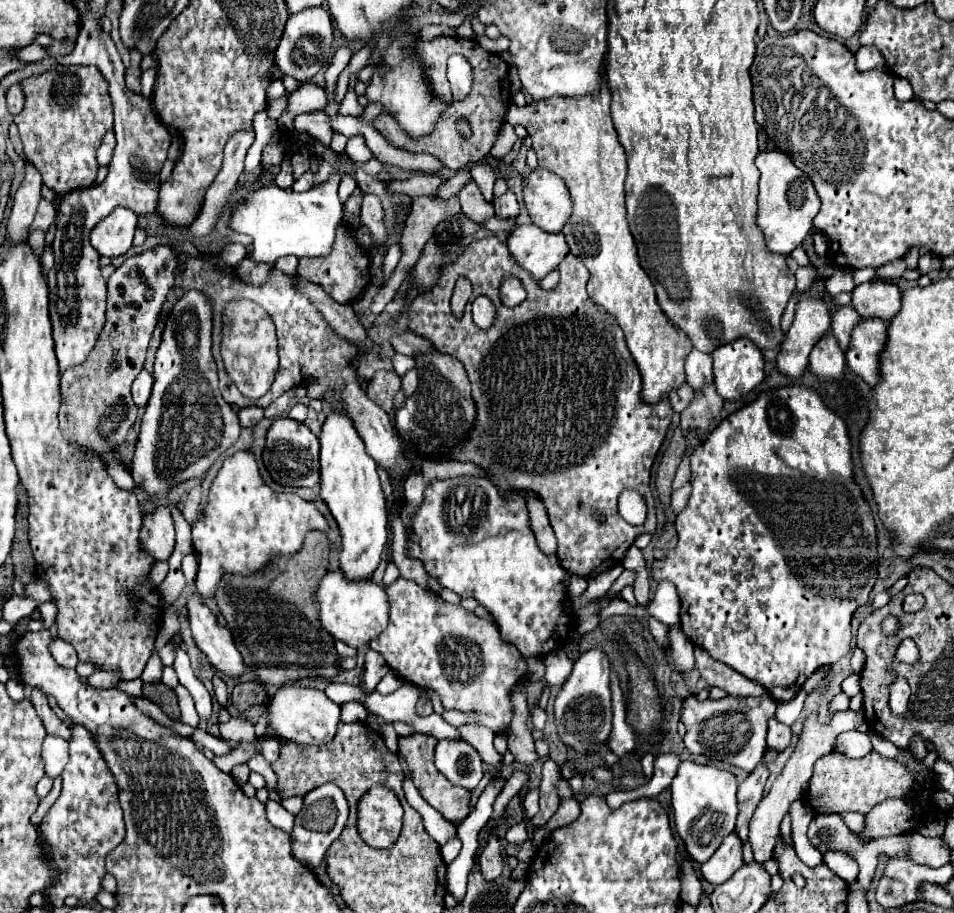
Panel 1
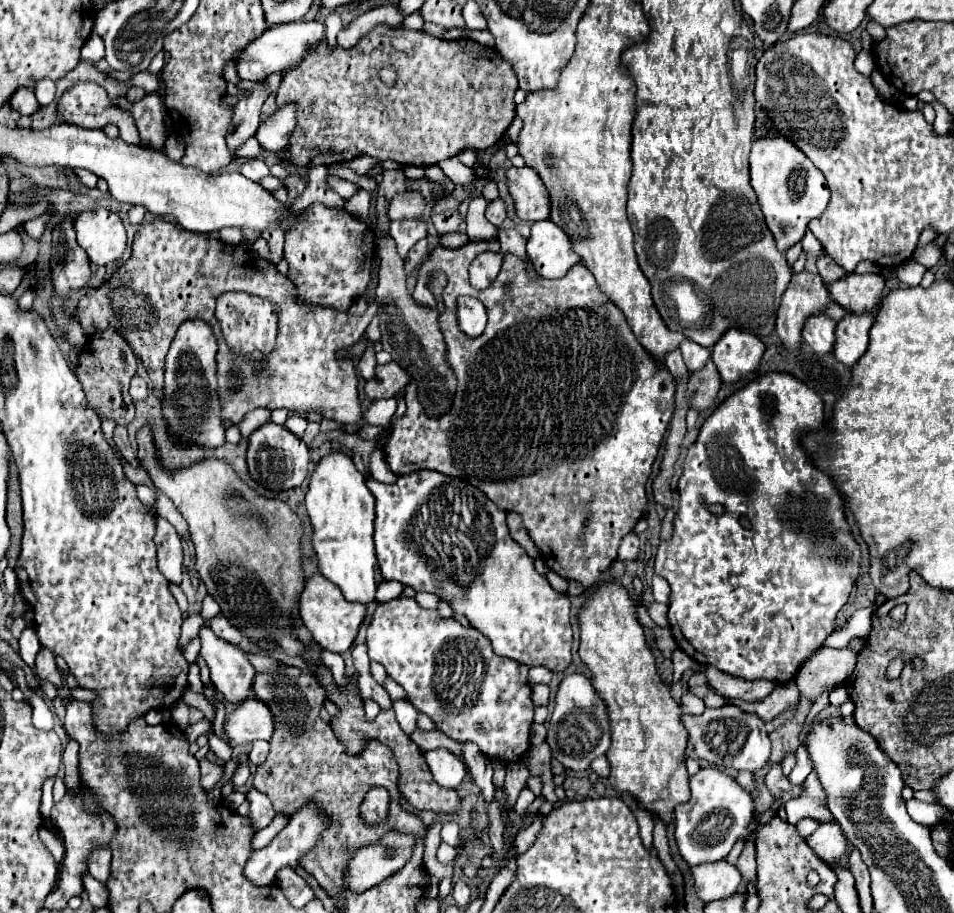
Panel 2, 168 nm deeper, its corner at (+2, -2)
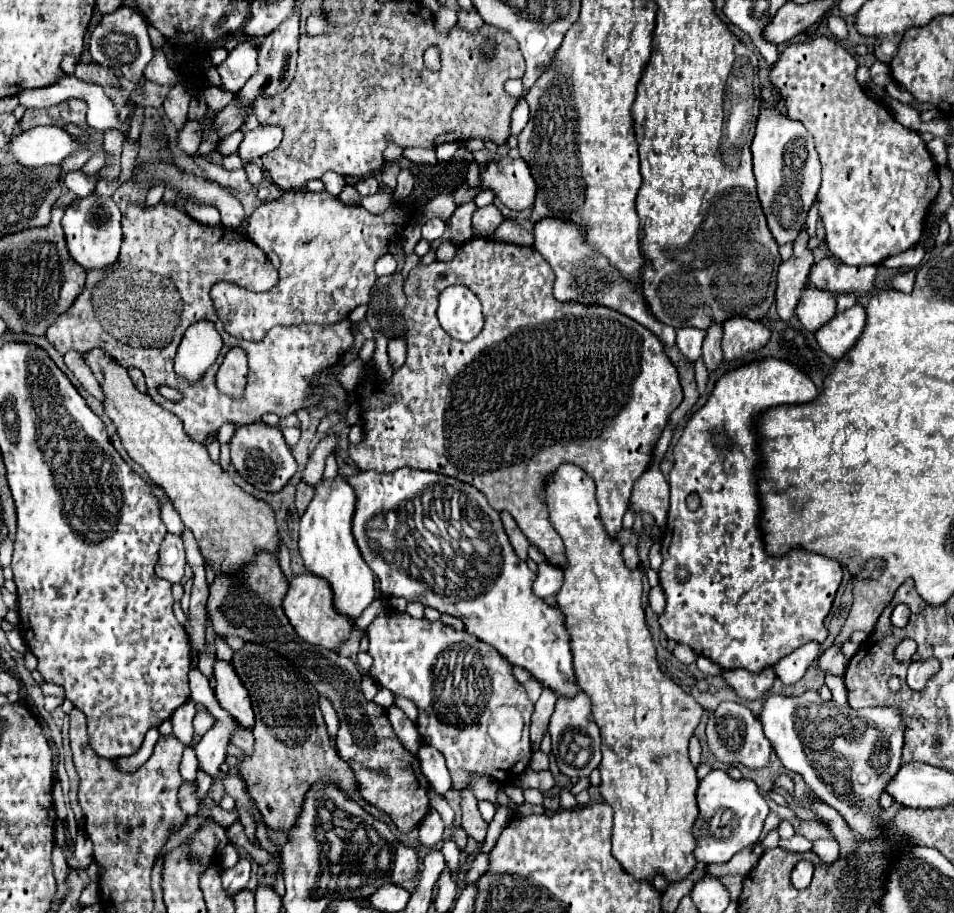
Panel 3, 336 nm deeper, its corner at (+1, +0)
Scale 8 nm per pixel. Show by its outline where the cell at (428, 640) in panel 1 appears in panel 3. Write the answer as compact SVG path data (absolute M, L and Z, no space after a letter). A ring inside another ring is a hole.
M386 609L374 617L366 629L366 637L370 639L368 653L374 659L370 677L394 695L416 703L420 711L416 721L418 733L424 743L442 751L454 789L466 787L470 771L488 775L498 783L508 783L522 775L532 757L530 717L534 713L534 705L526 697L524 685L516 681L512 665L492 645L486 645L466 631L456 631L442 621L428 621L426 617L414 619L406 611L400 613L396 609Z

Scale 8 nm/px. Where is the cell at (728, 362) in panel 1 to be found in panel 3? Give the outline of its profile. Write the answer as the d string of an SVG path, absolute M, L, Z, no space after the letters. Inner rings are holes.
M732 317L722 327L724 327L722 337L724 361L734 361L748 353L756 353L770 339L770 331L760 321L750 321L746 317Z

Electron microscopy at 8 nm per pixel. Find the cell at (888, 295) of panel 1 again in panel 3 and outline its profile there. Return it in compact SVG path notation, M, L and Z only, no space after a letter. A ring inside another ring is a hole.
M832 255L814 263L810 269L810 283L832 295L870 293L874 289L874 281L876 281L874 265L852 267L852 265L838 261Z

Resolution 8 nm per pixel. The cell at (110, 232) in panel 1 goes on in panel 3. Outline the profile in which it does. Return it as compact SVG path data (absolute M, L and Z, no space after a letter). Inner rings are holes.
M88 195L84 199L78 199L76 205L68 207L62 217L62 227L64 227L66 243L74 261L80 263L84 269L102 269L116 263L120 243L122 243L120 221L122 221L122 213L110 197Z

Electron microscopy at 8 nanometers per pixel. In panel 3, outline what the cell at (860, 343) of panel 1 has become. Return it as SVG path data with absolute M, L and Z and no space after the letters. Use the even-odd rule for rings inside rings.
M856 303L844 313L836 313L830 323L816 331L816 341L834 359L844 357L860 339L866 325L866 309Z

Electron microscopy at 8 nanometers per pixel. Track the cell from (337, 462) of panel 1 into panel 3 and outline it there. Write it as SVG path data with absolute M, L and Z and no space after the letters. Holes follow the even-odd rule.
M336 475L334 479L322 479L316 485L308 509L300 517L300 539L298 539L298 549L306 569L330 581L336 611L352 619L360 617L360 613L376 599L374 573L366 565L362 553L358 553L358 545L350 529L350 521L354 519L354 501L356 501L354 489L352 485L348 485L344 475Z

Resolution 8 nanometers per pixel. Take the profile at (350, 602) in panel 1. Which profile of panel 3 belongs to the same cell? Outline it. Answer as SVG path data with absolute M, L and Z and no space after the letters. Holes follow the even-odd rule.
M302 573L296 575L290 581L288 587L288 595L284 597L284 611L290 619L290 623L294 625L296 633L312 643L312 645L320 645L326 649L338 649L340 645L344 645L352 633L352 619L338 613L334 609L334 599L332 599L332 589L328 587L330 583L322 577L316 577L314 573Z

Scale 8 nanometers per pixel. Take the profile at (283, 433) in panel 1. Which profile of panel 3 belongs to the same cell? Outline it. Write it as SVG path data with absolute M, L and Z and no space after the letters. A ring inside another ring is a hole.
M262 421L238 427L238 433L230 441L230 449L232 449L232 463L236 471L260 491L270 491L270 493L280 491L298 471L298 463L292 455L292 449L286 445L282 431Z

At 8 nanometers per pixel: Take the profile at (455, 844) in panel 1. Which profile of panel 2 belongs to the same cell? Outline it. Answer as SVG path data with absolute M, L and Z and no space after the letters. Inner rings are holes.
M447 821L441 829L441 839L449 843L451 847L457 847L459 845L459 825L455 821Z

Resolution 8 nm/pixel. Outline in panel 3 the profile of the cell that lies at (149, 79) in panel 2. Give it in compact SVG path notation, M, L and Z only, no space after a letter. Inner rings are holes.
M154 49L152 63L149 63L146 67L144 79L152 81L152 83L158 83L158 85L168 85L168 87L174 87L180 81L178 75L170 69L165 54L157 49Z

